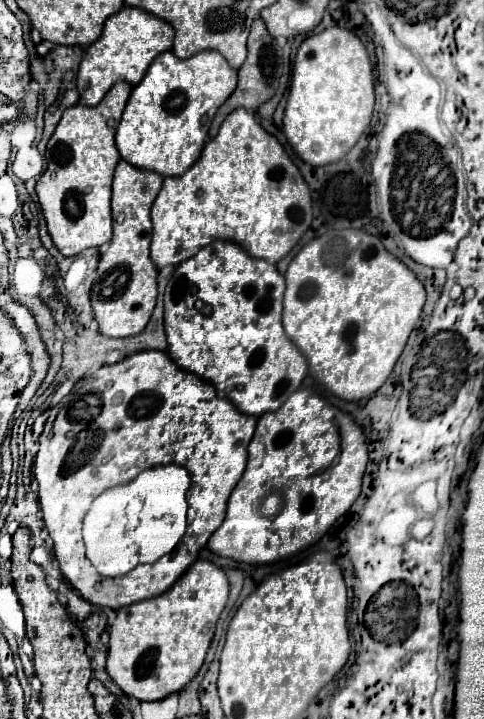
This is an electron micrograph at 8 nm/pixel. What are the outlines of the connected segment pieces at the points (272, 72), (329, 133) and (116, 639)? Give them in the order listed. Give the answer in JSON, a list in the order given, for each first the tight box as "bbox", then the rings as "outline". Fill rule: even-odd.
[{"bbox":[208,19,284,139],"outline":[[[254,19],[250,35],[248,35],[248,57],[244,61],[244,65],[238,71],[238,87],[236,91],[230,95],[230,99],[218,109],[212,125],[210,125],[210,133],[208,137],[214,139],[222,121],[238,107],[244,107],[248,111],[256,111],[262,103],[266,103],[268,99],[272,99],[278,91],[280,85],[280,77],[284,71],[284,57],[282,57],[282,47],[276,43],[274,37],[270,37],[270,33],[266,31],[266,25],[262,19]]]},{"bbox":[284,27,374,167],"outline":[[[330,27],[308,37],[296,53],[284,135],[294,153],[312,167],[342,159],[370,125],[374,111],[372,63],[362,41],[348,29]]]},{"bbox":[106,561,228,701],"outline":[[[196,561],[166,593],[138,605],[130,605],[128,609],[118,609],[110,631],[106,663],[108,675],[128,697],[136,697],[138,701],[160,701],[172,693],[182,691],[204,663],[206,651],[214,637],[216,621],[224,611],[226,601],[228,579],[224,571],[210,561]]]}]

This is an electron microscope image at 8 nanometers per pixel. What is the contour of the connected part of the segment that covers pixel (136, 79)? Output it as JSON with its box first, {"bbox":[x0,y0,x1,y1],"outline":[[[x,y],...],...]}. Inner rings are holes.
{"bbox":[76,7,174,105],"outline":[[[124,7],[120,13],[112,15],[104,23],[104,31],[96,43],[92,43],[86,49],[86,55],[80,63],[76,87],[80,93],[82,103],[86,105],[98,105],[102,97],[110,91],[110,87],[118,81],[126,81],[130,85],[138,85],[150,67],[150,63],[164,51],[172,49],[174,41],[174,29],[172,25],[166,25],[162,19],[142,13],[134,7]]]}

